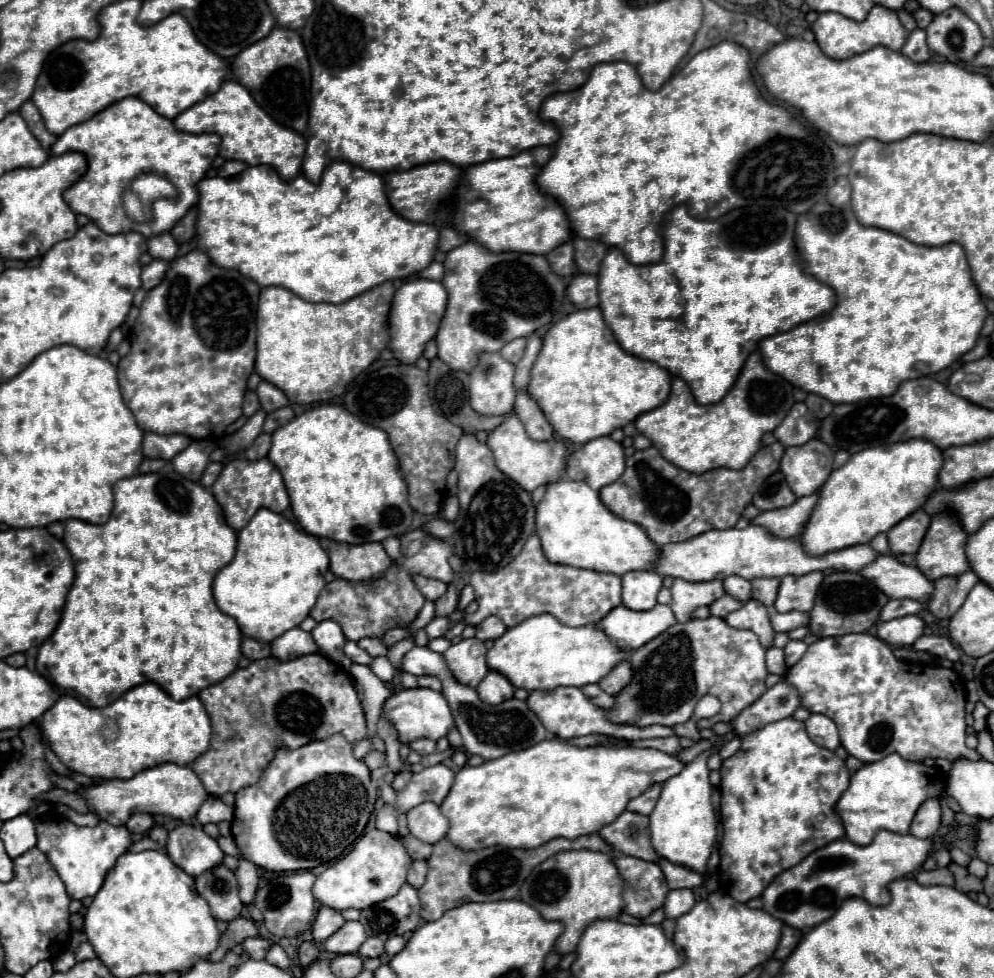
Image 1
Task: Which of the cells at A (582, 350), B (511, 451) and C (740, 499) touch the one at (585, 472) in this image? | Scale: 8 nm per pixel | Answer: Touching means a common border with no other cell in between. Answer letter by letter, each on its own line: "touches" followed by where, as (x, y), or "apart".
A: touches (595, 437)
B: touches (565, 464)
C: touches (617, 478)

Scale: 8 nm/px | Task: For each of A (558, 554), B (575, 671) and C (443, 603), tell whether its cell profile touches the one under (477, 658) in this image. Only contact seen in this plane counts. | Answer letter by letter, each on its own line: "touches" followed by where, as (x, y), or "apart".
A: apart
B: touches (486, 661)
C: apart

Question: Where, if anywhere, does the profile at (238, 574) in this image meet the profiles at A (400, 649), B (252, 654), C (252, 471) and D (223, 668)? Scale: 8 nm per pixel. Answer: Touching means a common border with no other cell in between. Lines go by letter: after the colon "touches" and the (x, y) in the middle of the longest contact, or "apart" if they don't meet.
A: apart
B: touches (257, 640)
C: touches (256, 512)
D: touches (213, 594)

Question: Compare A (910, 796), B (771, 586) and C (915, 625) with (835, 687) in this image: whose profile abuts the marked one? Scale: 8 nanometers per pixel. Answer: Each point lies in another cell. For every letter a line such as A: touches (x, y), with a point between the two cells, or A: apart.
A: touches (890, 754)
B: apart
C: touches (882, 640)

